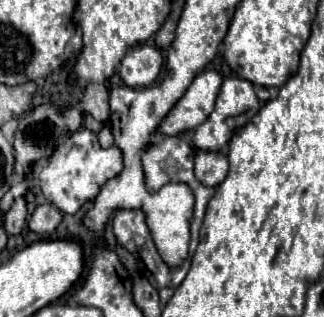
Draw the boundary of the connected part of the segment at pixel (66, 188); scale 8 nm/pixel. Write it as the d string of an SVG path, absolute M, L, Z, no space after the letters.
M87 128L73 132L53 154L53 160L41 172L41 190L43 196L55 204L61 212L67 212L67 192L79 200L79 204L91 202L97 196L97 188L101 188L107 180L115 178L123 170L123 152L117 146L101 148L97 134Z

